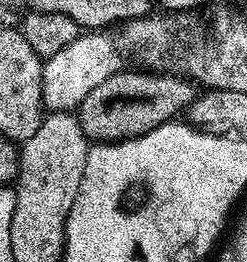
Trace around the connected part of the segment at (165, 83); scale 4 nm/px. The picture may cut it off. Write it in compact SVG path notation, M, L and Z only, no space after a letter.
M121 70L110 74L110 78L106 78L106 82L101 82L100 85L94 86L94 90L90 90L90 94L86 94L86 98L82 98L78 115L82 130L88 135L89 141L114 144L117 140L138 138L158 126L173 123L179 117L176 116L179 112L180 115L187 113L188 107L197 98L197 85L183 75L180 75L181 77L159 76L156 70L148 71L152 72L127 72L127 70Z

